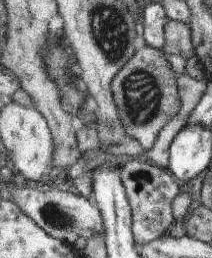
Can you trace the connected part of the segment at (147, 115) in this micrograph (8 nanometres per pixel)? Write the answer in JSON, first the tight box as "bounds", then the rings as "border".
{"bounds":[113,46,182,150],"border":[[[140,46],[137,55],[117,73],[113,81],[113,95],[123,125],[131,138],[136,139],[144,150],[155,145],[163,128],[182,108],[177,77],[163,54],[164,51],[151,46]]]}

